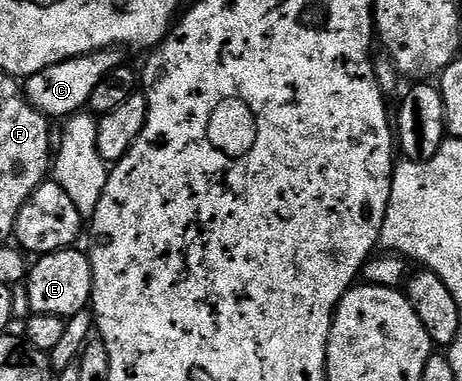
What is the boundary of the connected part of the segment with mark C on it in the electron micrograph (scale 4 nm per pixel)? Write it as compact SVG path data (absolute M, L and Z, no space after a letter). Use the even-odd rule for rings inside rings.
M117 47L98 48L95 52L61 60L58 64L40 70L40 74L25 77L26 99L54 122L64 119L65 116L76 115L81 108L85 109L89 105L96 86L100 86L100 82L111 79L119 71L118 52Z

